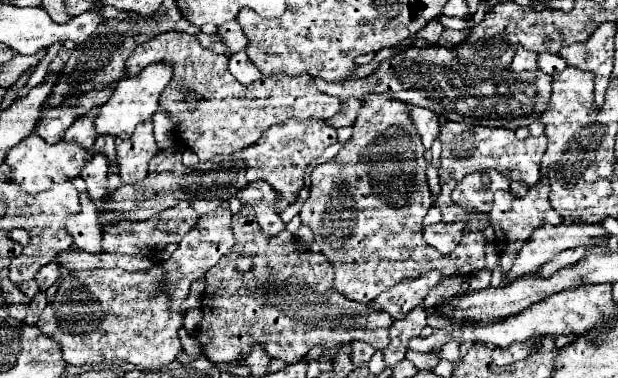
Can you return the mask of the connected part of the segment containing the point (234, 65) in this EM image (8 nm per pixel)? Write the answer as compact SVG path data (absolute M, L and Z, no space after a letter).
M241 50L233 56L229 56L229 72L241 82L241 84L251 84L261 78L261 72L255 68L255 64L249 60L249 56Z

